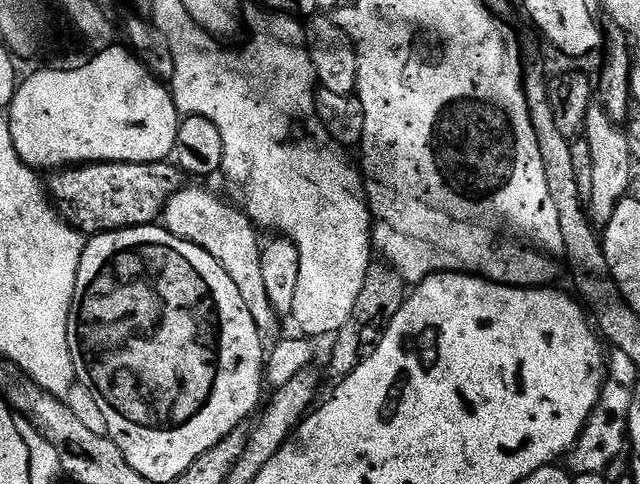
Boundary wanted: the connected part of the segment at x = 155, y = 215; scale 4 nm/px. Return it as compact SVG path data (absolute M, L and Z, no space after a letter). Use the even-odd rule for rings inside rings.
M167 160L89 162L60 169L50 178L50 201L59 211L60 218L84 236L152 225L162 215L167 201L185 186L184 171Z

